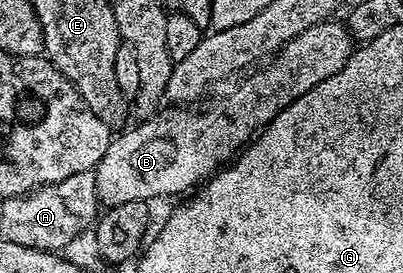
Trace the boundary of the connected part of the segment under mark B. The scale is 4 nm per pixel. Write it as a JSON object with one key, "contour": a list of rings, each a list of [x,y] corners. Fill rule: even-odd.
{"contour":[[[327,21],[310,26],[285,44],[260,71],[232,88],[221,103],[206,110],[204,115],[191,115],[188,109],[161,110],[145,120],[141,120],[124,132],[117,134],[109,143],[103,157],[94,168],[92,182],[97,197],[103,206],[124,204],[128,201],[151,201],[154,197],[176,195],[188,190],[192,185],[201,184],[223,163],[239,152],[259,131],[269,124],[292,101],[311,91],[320,81],[334,76],[349,61],[354,52],[354,41],[343,24]]]}

